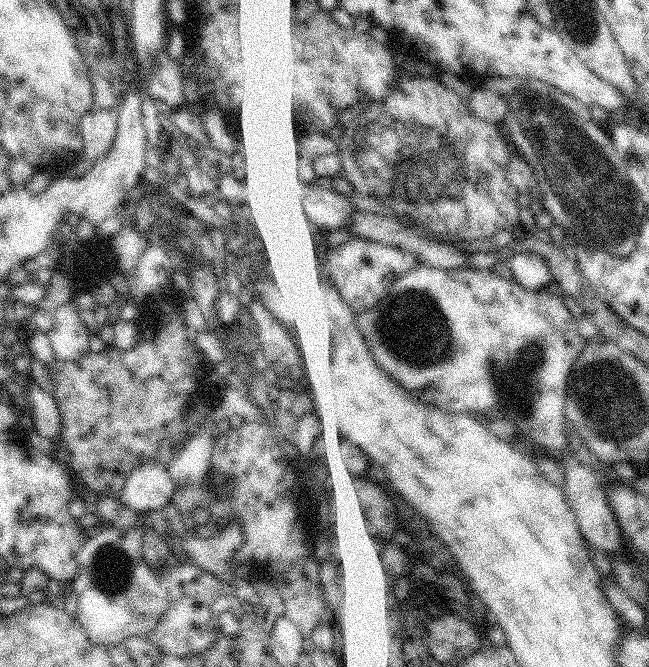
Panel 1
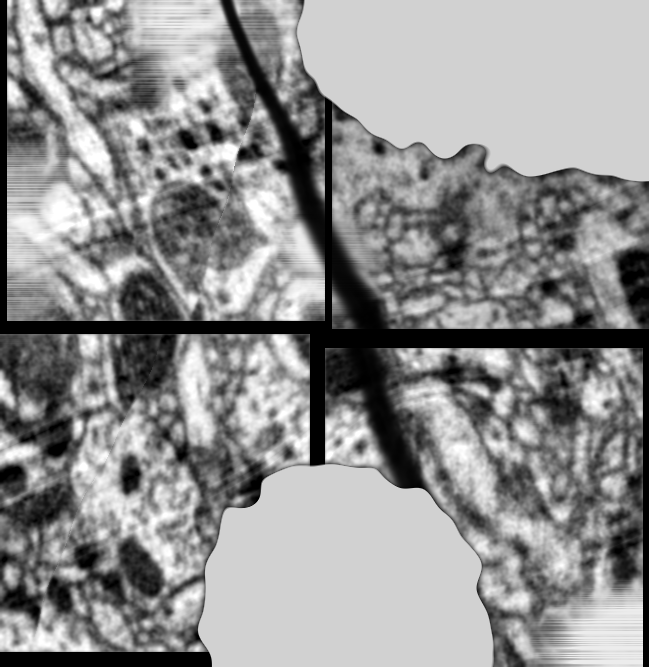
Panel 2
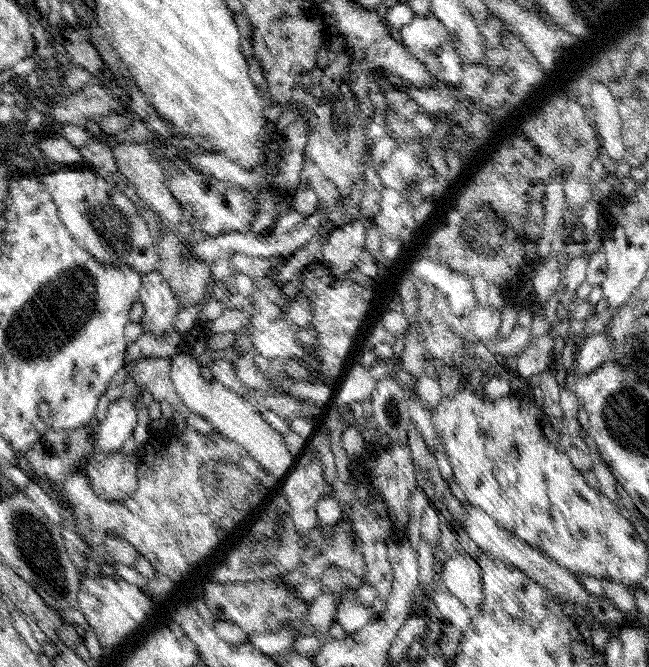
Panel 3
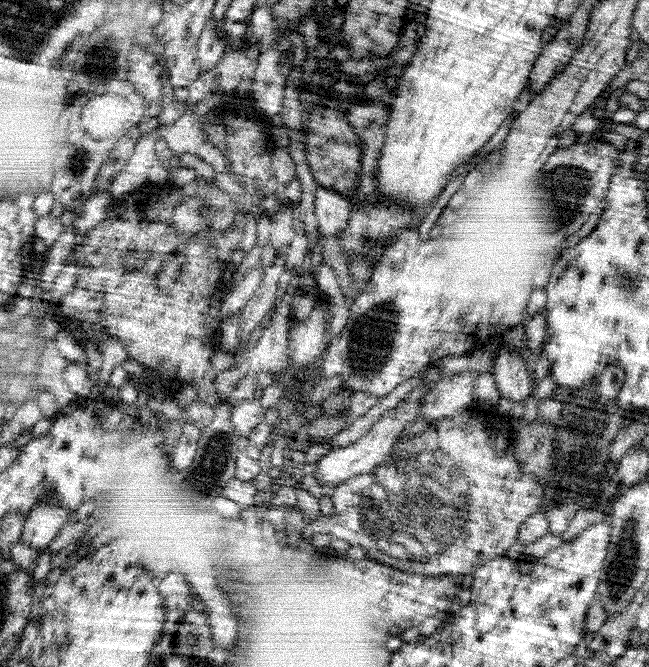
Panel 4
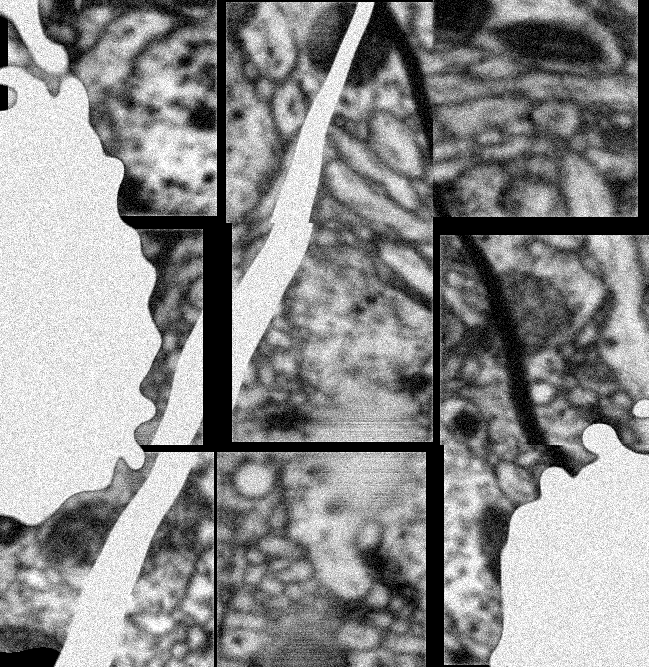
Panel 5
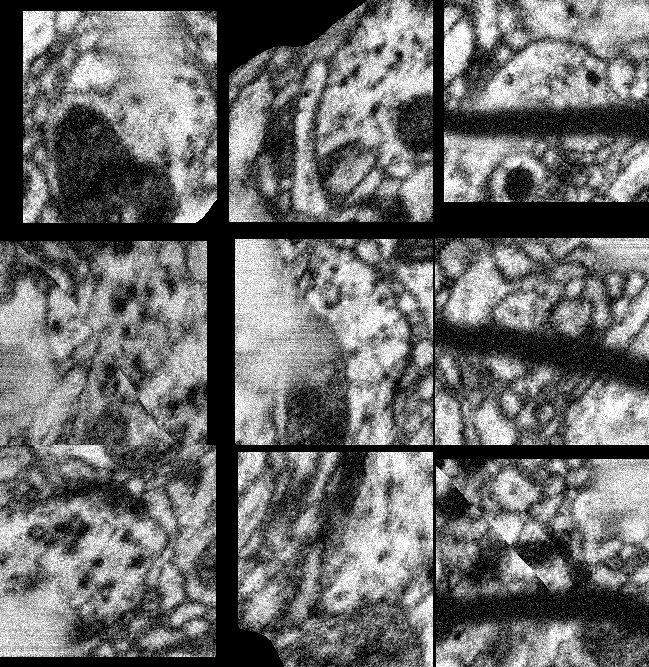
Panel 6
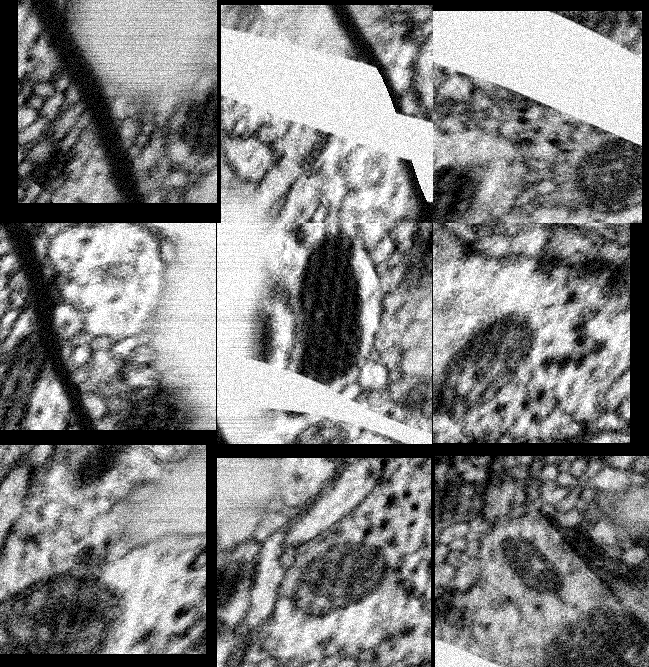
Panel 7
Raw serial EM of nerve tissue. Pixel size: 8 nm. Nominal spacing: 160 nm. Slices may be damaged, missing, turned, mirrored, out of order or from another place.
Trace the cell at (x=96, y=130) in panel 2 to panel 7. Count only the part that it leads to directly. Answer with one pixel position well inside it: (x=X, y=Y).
(x=356, y=481)

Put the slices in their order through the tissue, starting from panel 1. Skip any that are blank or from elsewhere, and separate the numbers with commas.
1, 4, 3, 5, 6, 7, 2

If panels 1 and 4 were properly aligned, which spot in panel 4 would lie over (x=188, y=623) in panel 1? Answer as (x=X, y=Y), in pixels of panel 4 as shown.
(x=138, y=82)

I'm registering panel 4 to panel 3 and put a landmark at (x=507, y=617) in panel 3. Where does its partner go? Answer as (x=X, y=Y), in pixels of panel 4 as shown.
(x=132, y=579)

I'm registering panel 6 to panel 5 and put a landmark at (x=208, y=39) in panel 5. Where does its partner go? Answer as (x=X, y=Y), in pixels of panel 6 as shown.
(x=107, y=263)

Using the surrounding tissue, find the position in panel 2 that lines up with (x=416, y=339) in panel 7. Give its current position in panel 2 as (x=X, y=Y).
(x=389, y=238)

